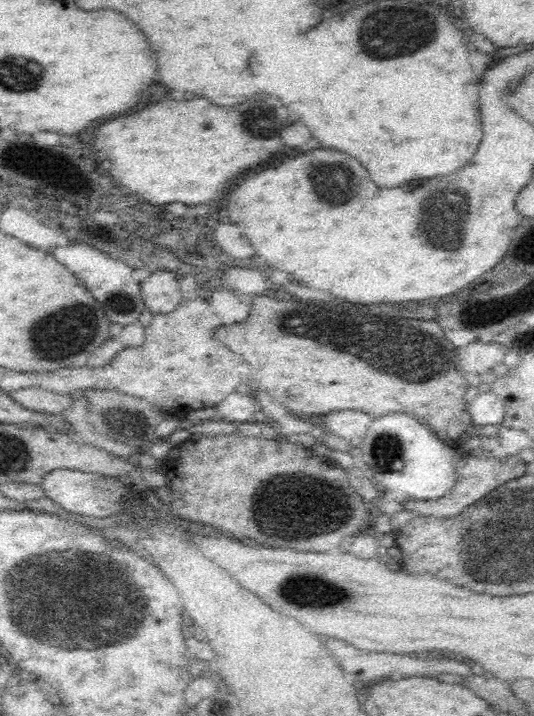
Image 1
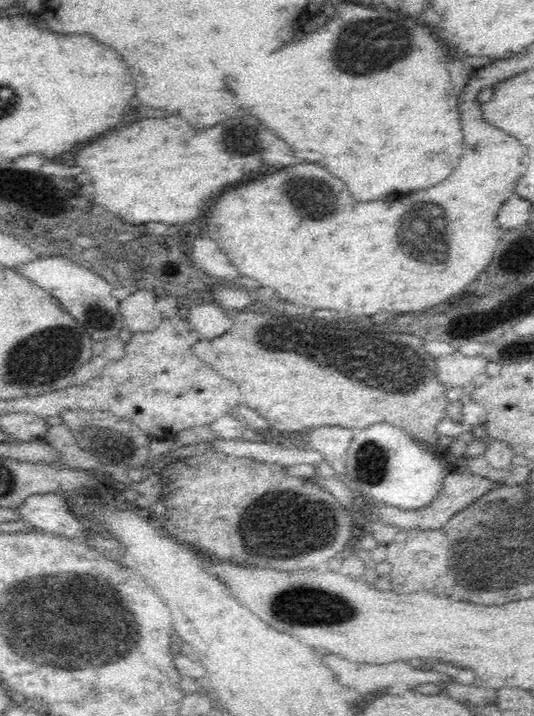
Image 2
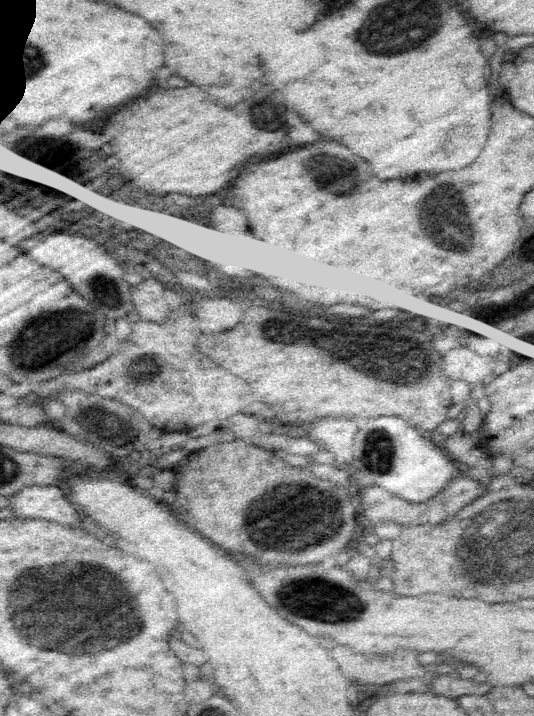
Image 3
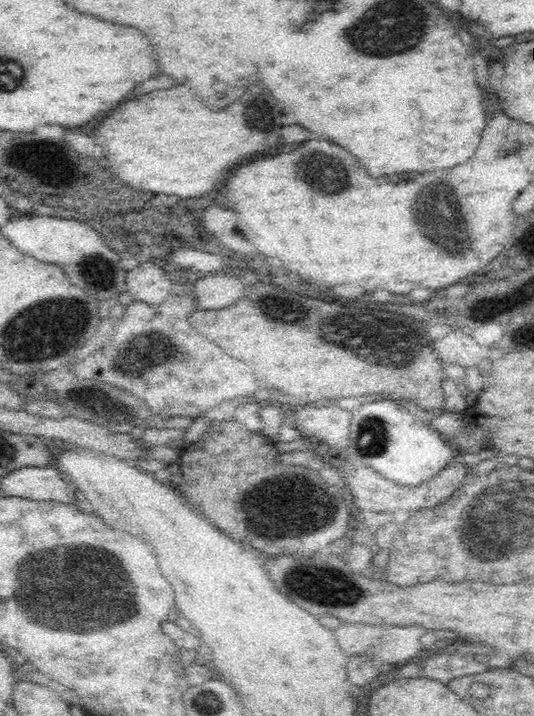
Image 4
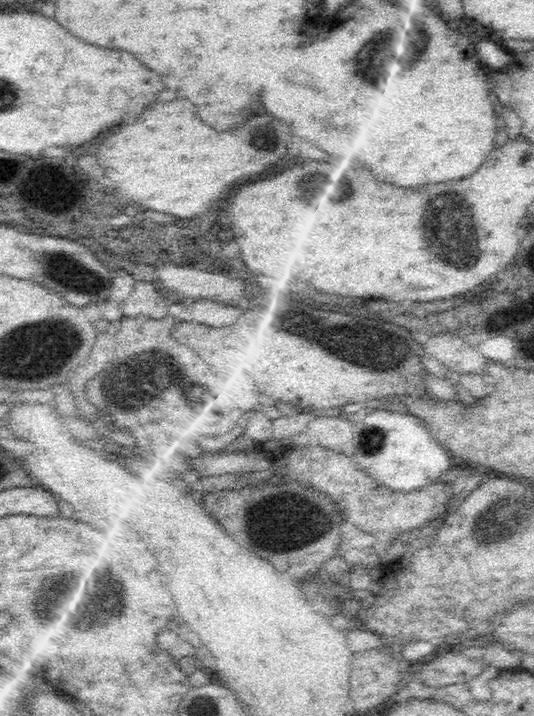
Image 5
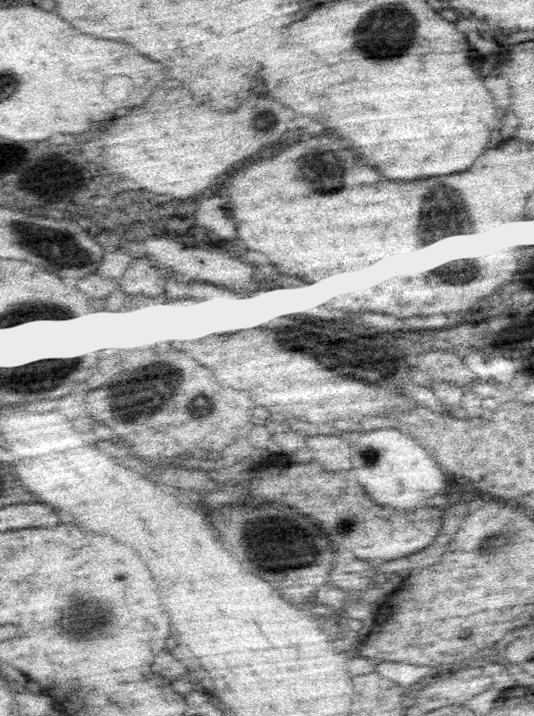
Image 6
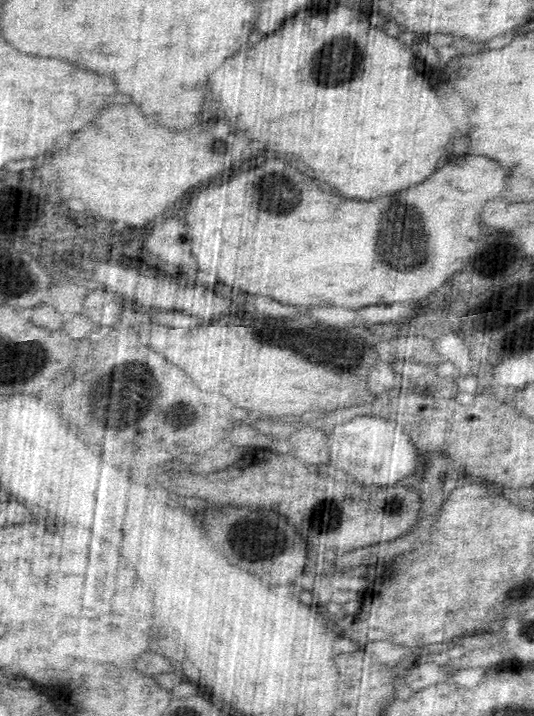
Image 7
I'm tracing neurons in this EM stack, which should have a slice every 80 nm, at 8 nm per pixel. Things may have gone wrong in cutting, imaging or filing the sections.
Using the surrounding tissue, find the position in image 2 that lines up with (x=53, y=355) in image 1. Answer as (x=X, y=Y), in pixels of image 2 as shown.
(x=38, y=377)

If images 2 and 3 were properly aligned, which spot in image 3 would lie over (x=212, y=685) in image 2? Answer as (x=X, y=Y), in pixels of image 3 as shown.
(x=216, y=672)

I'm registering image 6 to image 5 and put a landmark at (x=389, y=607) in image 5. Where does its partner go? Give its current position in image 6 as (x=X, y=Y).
(x=390, y=632)

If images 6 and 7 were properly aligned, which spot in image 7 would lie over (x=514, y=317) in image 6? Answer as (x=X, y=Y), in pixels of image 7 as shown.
(x=469, y=302)

